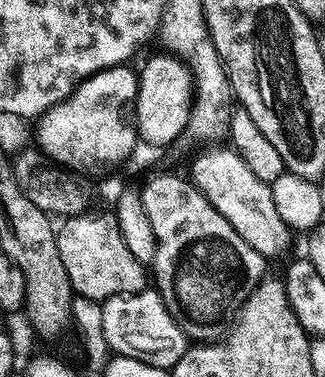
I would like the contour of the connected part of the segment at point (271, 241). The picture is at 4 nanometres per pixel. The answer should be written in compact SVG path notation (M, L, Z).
M204 148L192 162L190 181L218 208L230 224L234 224L234 232L260 254L261 259L276 257L280 249L288 242L290 231L288 225L278 216L278 208L274 208L272 187L267 182L258 180L240 155L231 148Z

